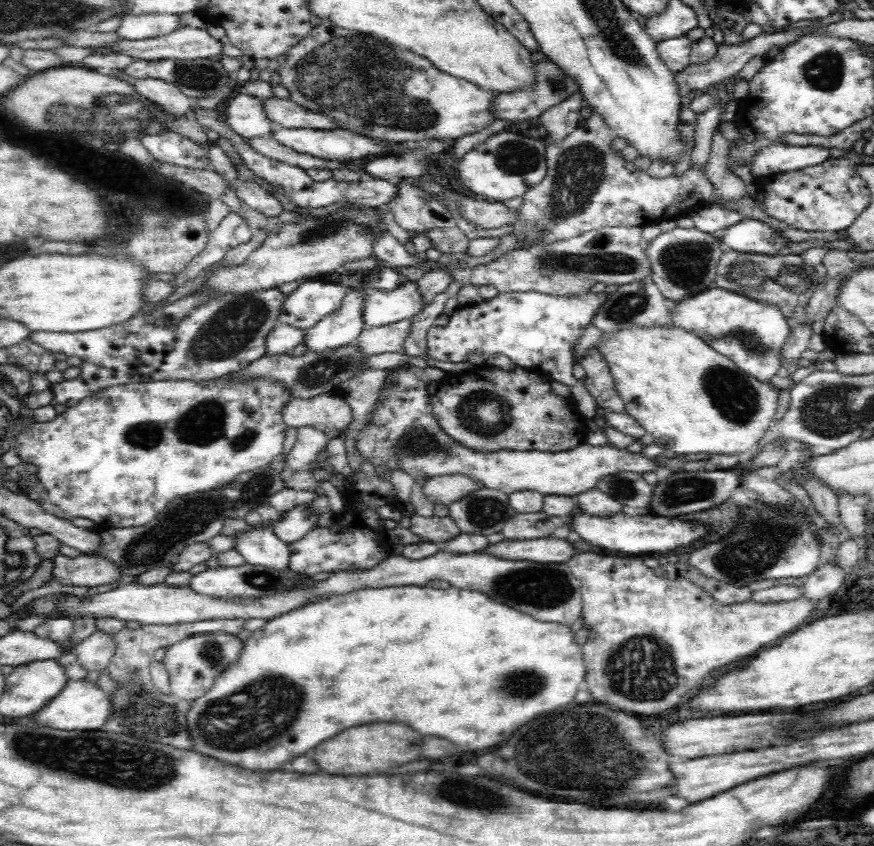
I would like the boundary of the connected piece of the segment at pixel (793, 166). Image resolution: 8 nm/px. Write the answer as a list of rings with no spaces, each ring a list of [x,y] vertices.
[[[778,143],[762,149],[751,166],[753,177],[768,177],[784,172],[822,165],[832,158],[826,146],[794,146]]]

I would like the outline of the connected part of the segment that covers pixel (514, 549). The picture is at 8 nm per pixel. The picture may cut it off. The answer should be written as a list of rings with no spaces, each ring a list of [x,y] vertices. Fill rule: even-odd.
[[[538,538],[538,540],[506,540],[488,543],[482,551],[488,555],[510,559],[512,561],[527,560],[536,563],[566,563],[575,555],[574,547],[566,540],[554,538]]]

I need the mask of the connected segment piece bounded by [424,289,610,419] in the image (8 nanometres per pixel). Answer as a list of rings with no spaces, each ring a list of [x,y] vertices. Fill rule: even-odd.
[[[610,289],[602,294],[592,294],[588,291],[580,298],[565,298],[565,296],[549,296],[549,294],[538,292],[506,292],[499,293],[492,298],[490,304],[478,304],[474,308],[462,307],[458,312],[448,316],[446,325],[433,325],[426,333],[426,350],[425,356],[442,360],[442,362],[464,362],[469,360],[468,357],[473,353],[479,354],[483,358],[483,362],[497,355],[504,355],[512,364],[520,365],[522,368],[534,368],[541,373],[550,374],[551,380],[566,384],[570,387],[571,397],[578,410],[586,417],[593,418],[600,414],[600,410],[596,406],[594,397],[582,385],[582,381],[576,379],[572,375],[572,348],[578,340],[578,336],[582,334],[586,326],[590,324],[592,316],[596,314],[596,310],[607,300]]]

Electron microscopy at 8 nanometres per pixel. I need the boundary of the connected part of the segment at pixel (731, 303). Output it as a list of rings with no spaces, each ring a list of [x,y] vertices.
[[[714,284],[704,292],[670,302],[668,309],[672,328],[680,327],[692,332],[760,382],[764,383],[783,372],[785,365],[780,361],[780,348],[791,333],[786,318],[777,306],[749,300],[740,293],[727,292]]]

